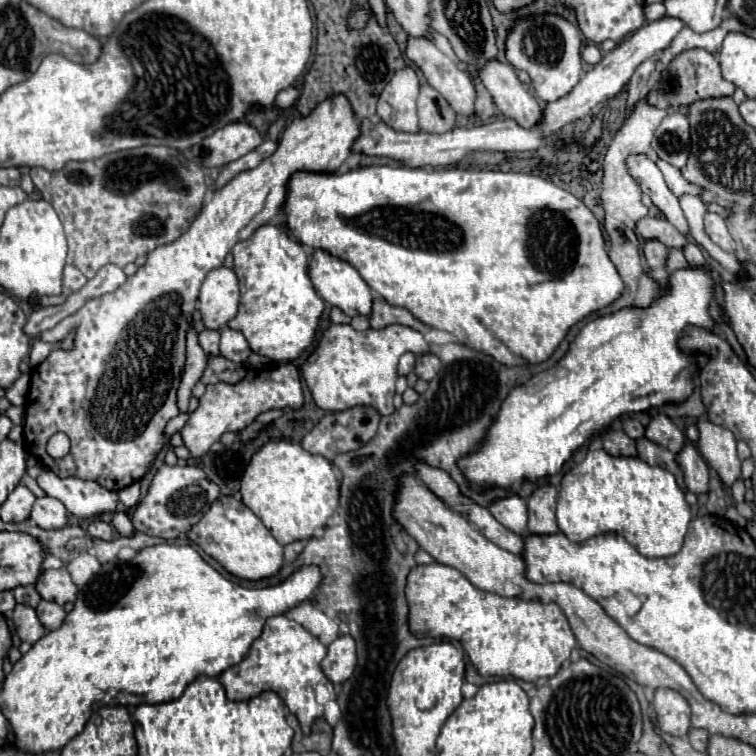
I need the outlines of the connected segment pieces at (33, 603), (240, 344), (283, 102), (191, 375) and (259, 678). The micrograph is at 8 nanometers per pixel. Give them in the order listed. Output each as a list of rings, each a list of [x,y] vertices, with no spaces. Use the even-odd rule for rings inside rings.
[[[18,586],[12,590],[18,604],[26,604],[30,608],[36,608],[40,602],[40,594],[34,590],[34,586]]]
[[[228,326],[222,328],[222,340],[220,340],[220,354],[232,362],[246,362],[252,354],[246,338]]]
[[[286,88],[286,90],[282,90],[282,92],[276,94],[274,104],[276,104],[278,108],[290,108],[296,98],[298,98],[298,90],[296,90],[296,88]]]
[[[190,324],[186,330],[186,368],[176,396],[176,404],[180,410],[188,410],[192,388],[200,380],[204,366],[206,366],[206,354],[198,344],[198,332],[194,330],[194,324]]]
[[[280,614],[264,622],[262,634],[254,640],[244,660],[224,670],[218,680],[224,686],[228,700],[250,700],[266,690],[276,692],[288,710],[300,720],[302,730],[308,734],[312,722],[324,714],[324,706],[316,698],[336,699],[333,684],[320,668],[324,656],[326,646],[316,636],[312,636],[298,622]]]

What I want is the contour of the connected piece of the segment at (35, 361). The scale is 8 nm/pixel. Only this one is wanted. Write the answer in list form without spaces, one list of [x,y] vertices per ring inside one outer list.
[[[34,340],[32,348],[30,348],[30,366],[36,368],[36,366],[50,354],[50,350],[52,350],[50,344],[46,344],[46,342],[42,342],[42,340]]]

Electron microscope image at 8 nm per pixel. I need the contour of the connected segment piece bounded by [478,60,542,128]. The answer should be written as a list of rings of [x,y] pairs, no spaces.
[[[488,60],[478,70],[478,76],[484,88],[492,94],[496,108],[506,118],[514,118],[524,128],[532,128],[532,124],[540,120],[542,106],[524,88],[524,84],[518,80],[514,68],[508,62]]]

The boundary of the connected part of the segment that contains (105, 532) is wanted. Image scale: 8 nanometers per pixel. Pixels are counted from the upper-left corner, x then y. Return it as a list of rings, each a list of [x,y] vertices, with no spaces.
[[[92,520],[90,526],[88,526],[88,534],[90,534],[92,538],[106,540],[106,542],[114,538],[114,534],[112,534],[112,526],[110,526],[108,522],[104,522],[104,520]]]

